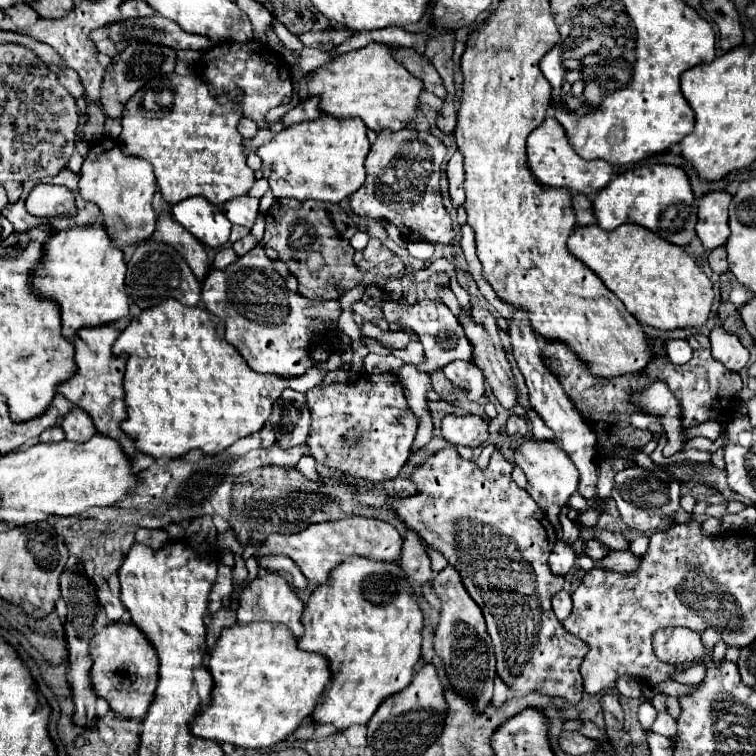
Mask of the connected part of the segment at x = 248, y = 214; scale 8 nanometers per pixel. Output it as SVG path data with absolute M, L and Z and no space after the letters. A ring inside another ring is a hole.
M242 195L232 201L226 201L224 213L234 225L252 227L256 221L256 215L258 215L258 199L250 197L250 195Z

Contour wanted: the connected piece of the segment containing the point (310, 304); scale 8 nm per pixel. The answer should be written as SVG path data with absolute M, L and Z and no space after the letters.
M262 245L238 257L230 269L212 269L202 283L202 305L224 321L226 341L240 351L254 371L280 377L300 377L312 367L308 355L310 333L336 327L342 311L340 303L334 299L312 301L292 293L286 281L274 271Z

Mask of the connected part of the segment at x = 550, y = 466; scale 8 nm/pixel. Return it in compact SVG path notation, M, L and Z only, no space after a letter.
M538 439L524 441L520 447L516 447L514 459L516 459L516 465L522 467L522 471L526 473L528 493L540 505L540 509L548 515L548 519L552 523L556 523L556 507L562 507L570 499L570 495L578 489L576 465L568 457L568 453L564 453L564 449L560 449L560 445L556 441L538 441Z

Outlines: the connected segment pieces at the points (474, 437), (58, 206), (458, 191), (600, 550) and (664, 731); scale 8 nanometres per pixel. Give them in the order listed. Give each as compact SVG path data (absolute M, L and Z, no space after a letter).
M446 415L440 429L442 437L452 445L478 447L488 439L488 421L480 415Z
M36 185L28 199L26 199L26 209L28 213L36 217L50 217L50 215L74 215L74 195L60 187L60 185Z
M456 151L452 155L452 159L448 161L448 181L450 181L450 197L452 203L456 207L460 207L464 203L464 157L460 151Z
M592 539L592 541L588 541L588 545L586 545L586 553L588 553L588 557L592 557L594 565L600 565L600 561L610 553L610 549L608 549L604 543Z
M658 713L658 719L652 725L652 731L668 737L668 739L676 739L676 719L670 717L668 713Z

